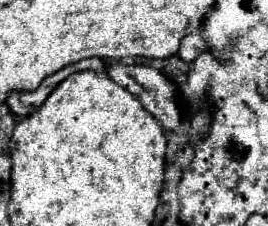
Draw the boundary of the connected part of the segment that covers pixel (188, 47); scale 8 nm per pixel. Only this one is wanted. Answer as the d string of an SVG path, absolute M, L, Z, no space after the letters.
M189 33L183 43L181 43L181 49L179 49L179 57L183 61L193 61L199 53L205 51L205 41L199 37L199 33Z

